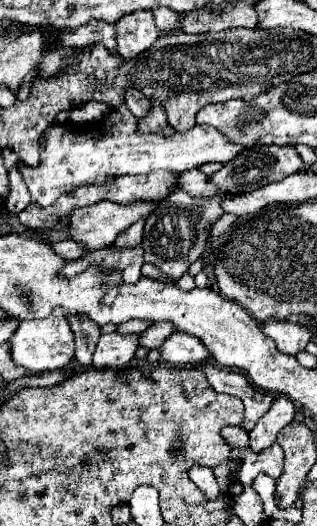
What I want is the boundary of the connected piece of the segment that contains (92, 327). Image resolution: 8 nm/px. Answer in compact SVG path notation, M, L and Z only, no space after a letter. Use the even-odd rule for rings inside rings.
M68 314L72 332L74 332L74 342L76 342L76 360L80 366L88 368L92 364L92 354L94 346L100 338L100 326L96 322L88 322L88 318L80 318L80 314Z

